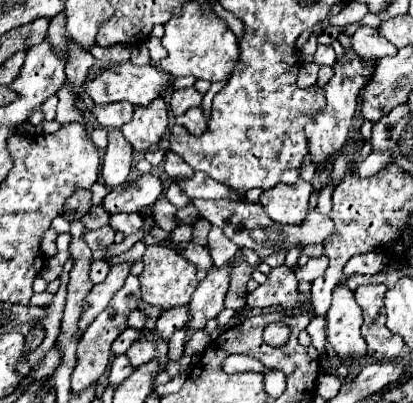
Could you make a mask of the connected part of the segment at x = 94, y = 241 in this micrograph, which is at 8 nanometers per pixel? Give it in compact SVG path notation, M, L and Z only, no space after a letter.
M106 225L106 227L100 227L100 229L88 231L84 235L84 241L90 245L92 251L106 249L106 247L110 247L114 243L114 229L110 229L110 225Z

